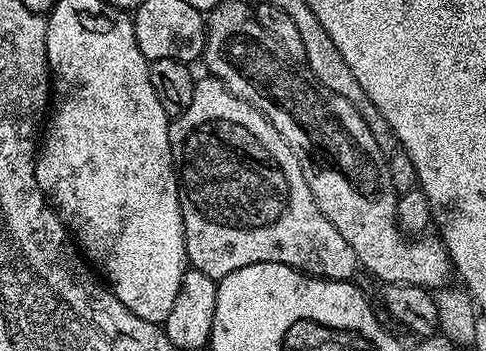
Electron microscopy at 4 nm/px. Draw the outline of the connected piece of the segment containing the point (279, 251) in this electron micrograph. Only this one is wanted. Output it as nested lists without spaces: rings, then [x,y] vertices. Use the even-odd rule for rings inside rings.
[[[206,74],[203,77],[203,80],[202,77],[195,79],[192,102],[188,105],[188,110],[184,110],[184,114],[173,117],[170,122],[170,153],[178,173],[178,197],[182,203],[186,258],[189,267],[200,270],[217,281],[244,266],[253,264],[287,264],[289,268],[297,268],[299,272],[305,272],[307,276],[316,276],[320,280],[353,281],[355,279],[354,271],[359,271],[360,268],[356,254],[352,250],[352,246],[348,246],[348,242],[344,242],[344,238],[340,238],[340,230],[336,230],[336,226],[332,226],[332,222],[328,222],[328,218],[324,218],[324,214],[320,214],[320,206],[316,206],[316,202],[312,198],[312,190],[308,190],[308,182],[300,170],[300,162],[296,158],[296,154],[292,154],[288,142],[284,142],[284,138],[278,133],[276,126],[272,126],[272,122],[268,122],[268,118],[264,118],[264,114],[260,114],[260,110],[256,110],[248,102],[236,98],[236,94],[229,92],[215,76]]]

